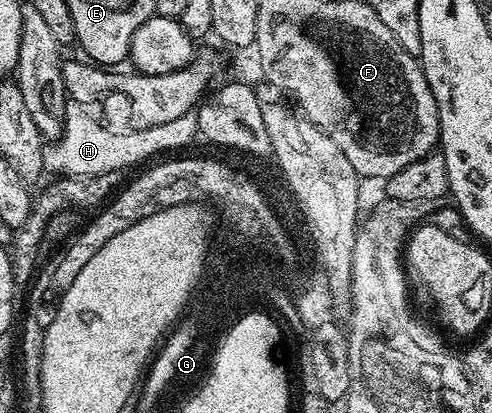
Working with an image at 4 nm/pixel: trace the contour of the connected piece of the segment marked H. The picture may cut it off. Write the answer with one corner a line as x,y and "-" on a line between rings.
81,106
69,107
64,113
63,128
55,139
44,145
44,167
49,173
54,172
52,174
57,177
90,177
106,174
108,171
123,173
131,164
143,165
161,154
167,154
172,145
185,145
195,141
198,136
196,117
192,114
128,134
111,133
91,114
87,107

